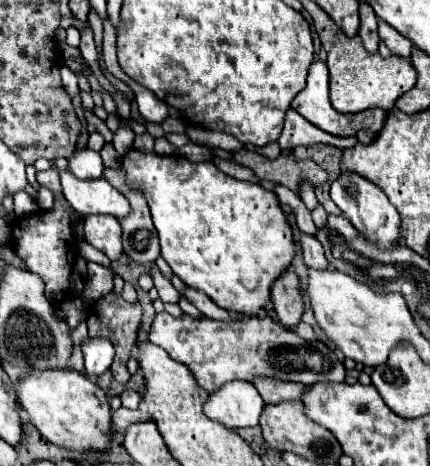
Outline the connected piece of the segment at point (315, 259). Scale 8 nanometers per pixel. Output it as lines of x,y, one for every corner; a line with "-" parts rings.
301,233
299,245
303,249
303,261
305,261
305,265
319,267
319,269
323,269
323,267
329,265
327,259
325,259
325,255
323,255
323,247
321,247
321,243
315,237

